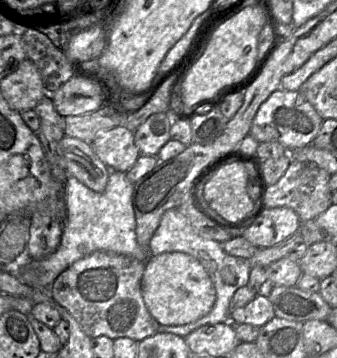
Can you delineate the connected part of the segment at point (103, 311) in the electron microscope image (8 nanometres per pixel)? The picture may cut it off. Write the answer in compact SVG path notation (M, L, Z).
M95 251L64 270L50 286L52 297L76 319L91 338L107 336L111 339L128 337L137 342L158 332L159 322L148 311L141 292L146 262L111 251Z

